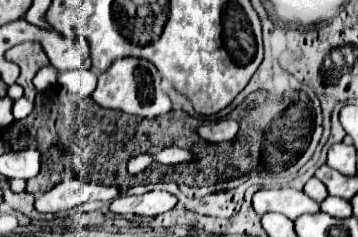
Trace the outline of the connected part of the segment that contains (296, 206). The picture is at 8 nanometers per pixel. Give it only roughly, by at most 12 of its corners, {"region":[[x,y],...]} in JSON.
{"region":[[258,190],[256,214],[280,212],[290,220],[314,214],[320,206],[302,190]]}

